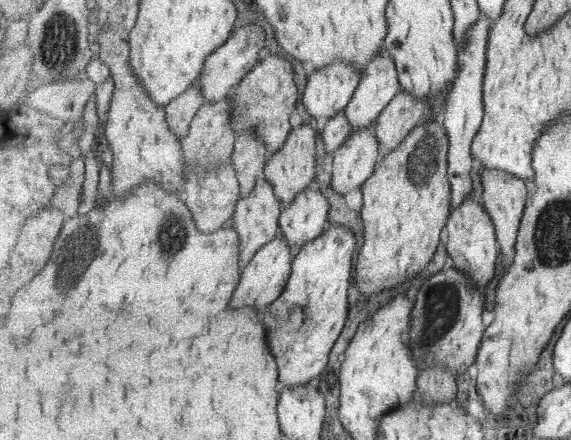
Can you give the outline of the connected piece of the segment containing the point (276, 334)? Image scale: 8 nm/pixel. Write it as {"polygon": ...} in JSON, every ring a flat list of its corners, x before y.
{"polygon":[[328,223,320,238,312,240,297,250,292,267,292,276,279,296,266,310,266,326,268,326,269,347,280,366,279,379,285,387,308,384,314,376,326,370,330,352,340,338,344,324,348,320,348,292,354,278,354,254,358,248,358,238,352,227,342,226,338,223]]}

